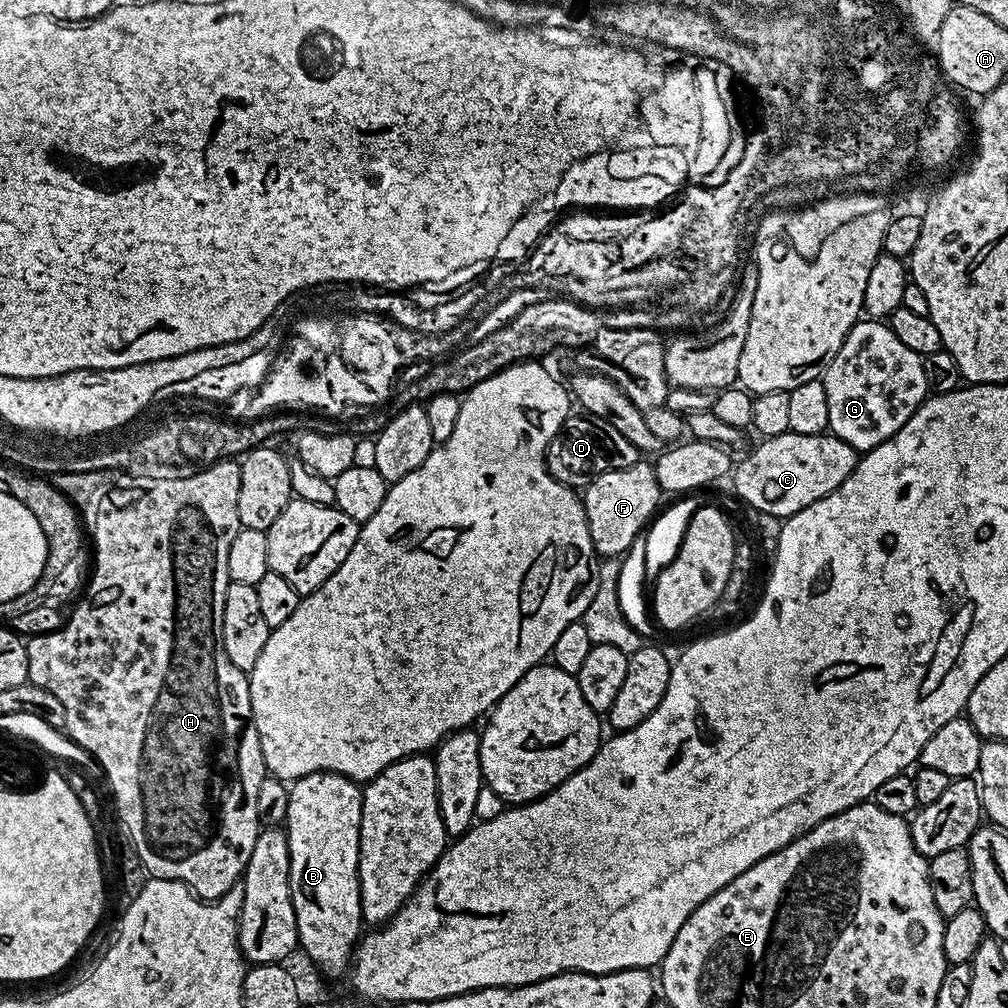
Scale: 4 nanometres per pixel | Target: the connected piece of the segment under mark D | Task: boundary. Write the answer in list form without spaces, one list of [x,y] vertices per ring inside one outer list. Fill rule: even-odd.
[[[569,415],[558,434],[554,434],[554,438],[548,444],[548,473],[555,480],[567,484],[569,488],[580,490],[604,472],[626,470],[641,463],[642,453],[634,446],[634,442],[629,442],[619,430],[614,430],[610,422],[597,416],[579,415]]]

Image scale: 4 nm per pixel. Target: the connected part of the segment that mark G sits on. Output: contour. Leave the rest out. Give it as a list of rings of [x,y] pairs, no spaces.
[[[861,318],[846,334],[838,354],[829,362],[823,374],[826,386],[826,402],[830,409],[828,432],[849,444],[858,454],[872,449],[892,438],[902,426],[920,409],[929,395],[924,361],[914,350],[909,350],[903,342],[898,342],[898,334],[887,323],[876,318]]]

